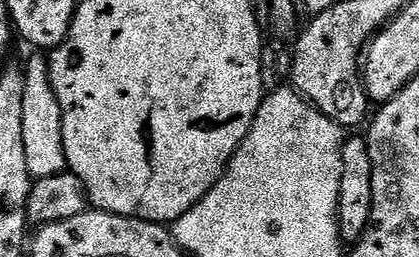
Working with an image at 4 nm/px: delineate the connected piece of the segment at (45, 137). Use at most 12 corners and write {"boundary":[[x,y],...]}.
{"boundary":[[49,59],[25,63],[25,161],[32,180],[68,170]]}

